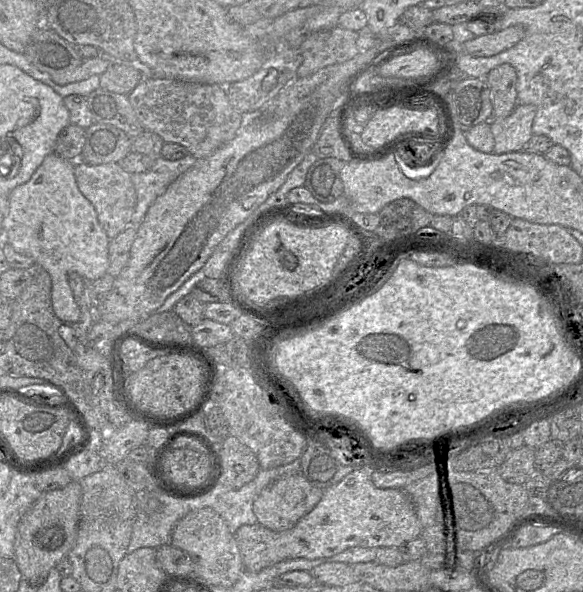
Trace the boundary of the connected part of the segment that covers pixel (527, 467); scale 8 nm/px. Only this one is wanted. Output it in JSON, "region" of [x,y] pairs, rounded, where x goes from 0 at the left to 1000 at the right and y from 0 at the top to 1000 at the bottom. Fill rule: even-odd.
{"region":[[[902,752],[877,760],[856,789],[859,806],[885,818],[899,818],[918,797],[918,758]]]}

